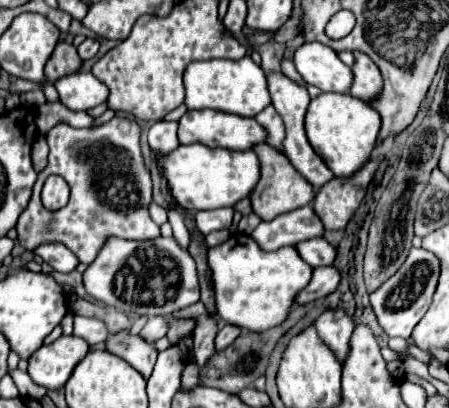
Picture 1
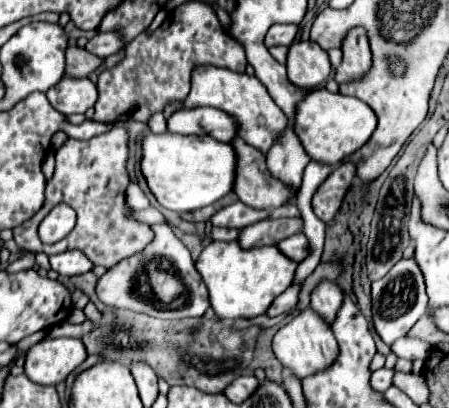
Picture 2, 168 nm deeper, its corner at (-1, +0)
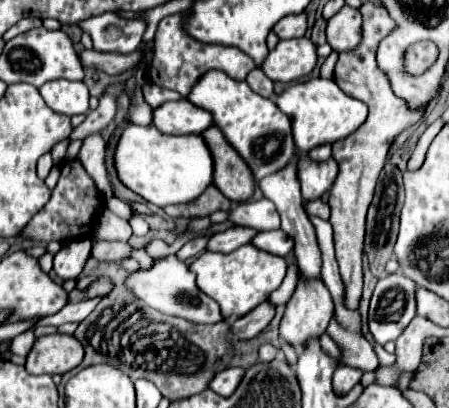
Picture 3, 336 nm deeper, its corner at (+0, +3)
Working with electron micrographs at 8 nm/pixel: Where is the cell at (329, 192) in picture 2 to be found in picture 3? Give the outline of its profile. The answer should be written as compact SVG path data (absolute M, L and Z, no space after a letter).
M303 155L299 161L299 183L303 199L305 201L321 199L333 187L337 175L339 175L339 165L333 159L325 163L313 163L309 161L307 155Z

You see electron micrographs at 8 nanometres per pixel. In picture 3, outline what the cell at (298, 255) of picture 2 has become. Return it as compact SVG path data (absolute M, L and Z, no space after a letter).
M281 229L277 231L261 231L257 233L257 237L251 241L255 247L279 255L279 257L289 257L293 253L293 239L289 235L285 235Z

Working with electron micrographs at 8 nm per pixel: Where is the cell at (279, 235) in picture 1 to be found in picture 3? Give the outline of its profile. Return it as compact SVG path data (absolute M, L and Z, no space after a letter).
M229 227L227 231L223 233L215 233L209 243L207 243L207 249L209 251L221 251L221 253L231 253L243 245L247 245L259 231L257 229L251 229L251 227Z

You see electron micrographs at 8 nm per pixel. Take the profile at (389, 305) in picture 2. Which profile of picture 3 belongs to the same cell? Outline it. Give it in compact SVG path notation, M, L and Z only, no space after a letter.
M401 273L379 279L369 307L369 331L379 345L395 341L417 313L417 285Z

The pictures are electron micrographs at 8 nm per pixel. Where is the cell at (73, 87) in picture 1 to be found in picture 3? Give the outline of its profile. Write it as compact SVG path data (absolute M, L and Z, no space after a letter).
M47 81L39 93L55 113L65 113L71 117L89 111L89 89L83 81Z

